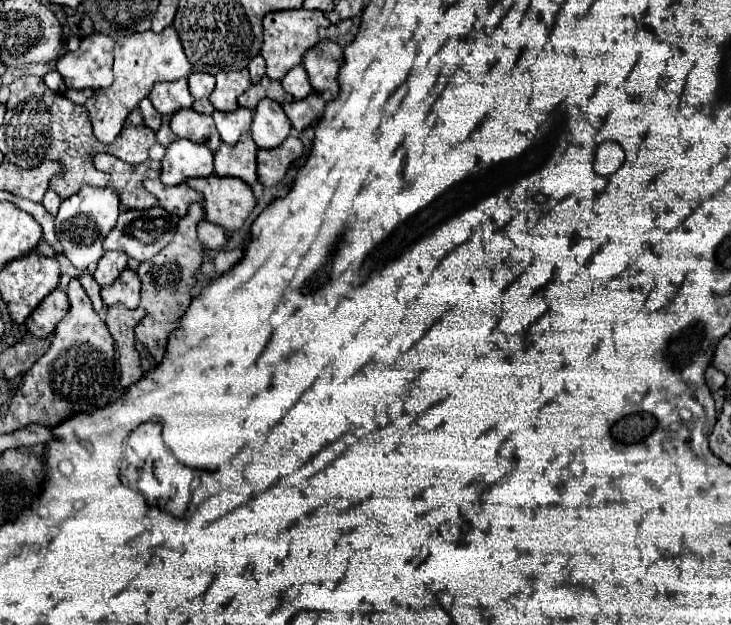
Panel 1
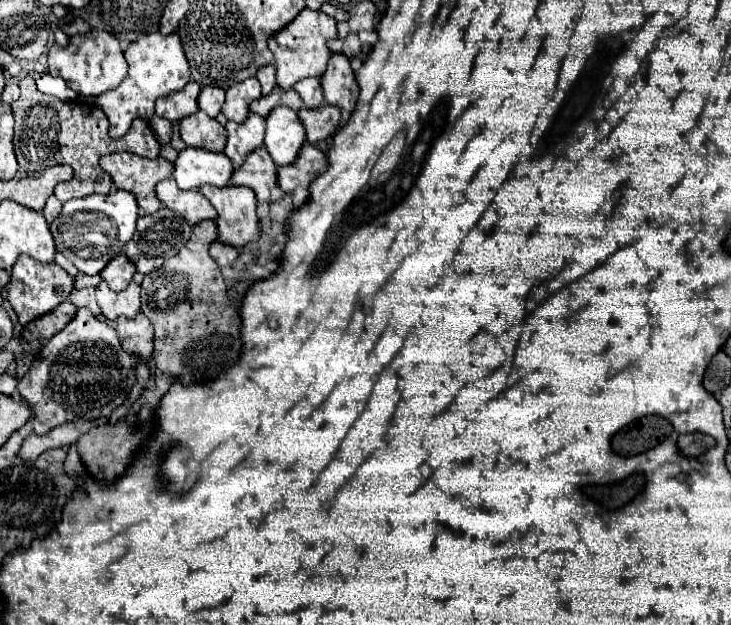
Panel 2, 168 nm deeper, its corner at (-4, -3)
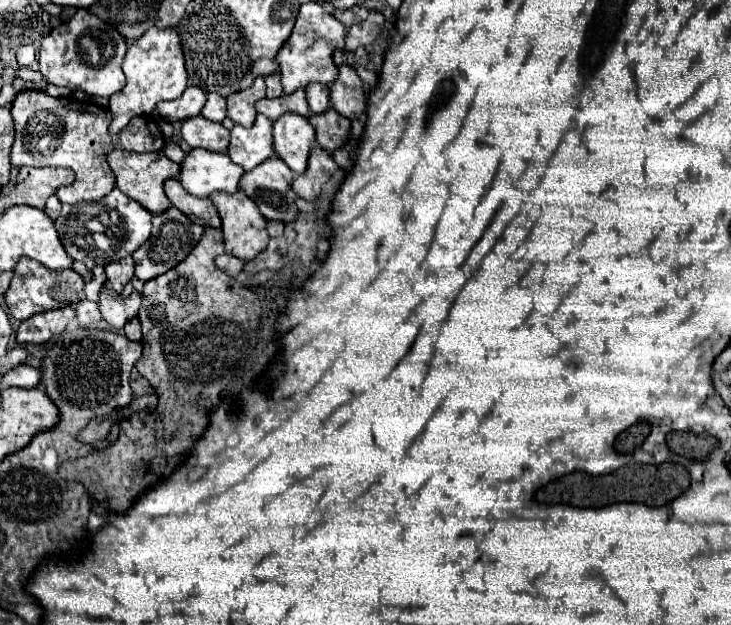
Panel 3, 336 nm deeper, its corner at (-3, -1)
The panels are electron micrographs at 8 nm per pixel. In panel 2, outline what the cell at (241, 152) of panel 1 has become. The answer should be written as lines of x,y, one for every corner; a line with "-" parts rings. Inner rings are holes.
256,149
248,155
248,161
232,173
230,183
250,187
258,201
270,201
270,191
278,183
278,165
266,149

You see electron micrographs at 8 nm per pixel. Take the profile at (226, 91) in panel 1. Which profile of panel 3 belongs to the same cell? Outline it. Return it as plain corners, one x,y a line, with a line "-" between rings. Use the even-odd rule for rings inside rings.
257,77
249,89
237,91
227,97
227,117
243,125
245,129
251,127
255,121
255,103
263,97
265,97
265,83
263,77

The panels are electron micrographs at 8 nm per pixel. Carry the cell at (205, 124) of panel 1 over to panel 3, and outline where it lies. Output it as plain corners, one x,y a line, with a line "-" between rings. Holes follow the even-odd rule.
203,115
183,121
181,135
189,147
201,147
209,151
227,151
229,131
221,123
203,119

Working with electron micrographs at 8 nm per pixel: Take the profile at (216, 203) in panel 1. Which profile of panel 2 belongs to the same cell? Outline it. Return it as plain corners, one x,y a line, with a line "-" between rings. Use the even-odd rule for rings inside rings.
204,185
200,193
218,211
218,241
232,247
244,247
258,241
260,221
256,217
256,195
244,187

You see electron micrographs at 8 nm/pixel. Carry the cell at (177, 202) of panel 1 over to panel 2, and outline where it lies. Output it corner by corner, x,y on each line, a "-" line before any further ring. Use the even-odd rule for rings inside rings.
166,179
156,185
156,193
164,207
184,217
190,225
196,225
204,219
216,219
216,209
212,209
210,201
206,201
200,191
182,191
178,189
176,181

